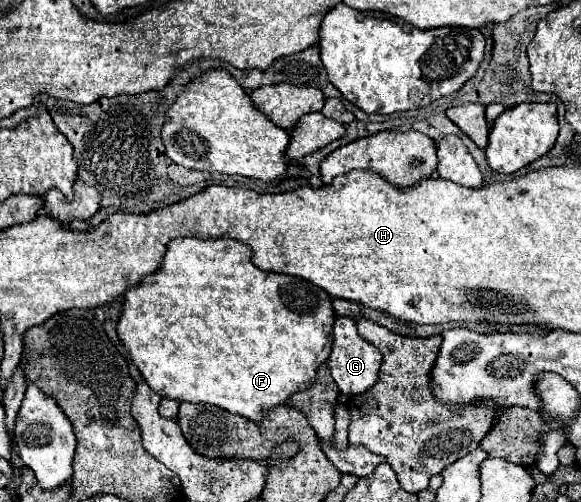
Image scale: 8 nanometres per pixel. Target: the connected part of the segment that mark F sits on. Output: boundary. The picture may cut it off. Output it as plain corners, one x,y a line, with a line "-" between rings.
174,238
172,244
166,246
166,254
162,258
162,264
156,272
148,274
146,278
142,278
142,282
134,288
128,288
124,292
124,304
122,304
122,312
118,318
118,338
122,342
122,346
128,350
128,356
132,360
132,364
140,370
142,378
146,380
146,384
160,396
160,398
172,398
178,402
206,402
206,404
214,404
220,406
232,414
240,414
246,416
250,420
262,420
272,408
286,404
286,400
312,386
312,382
316,380
316,370
318,366
328,360
330,356
330,346
332,346
332,326
334,326
334,310
332,310
332,300
330,296
314,286
312,282
306,282
304,278
296,278
296,276
288,276
288,274
276,274
276,272
264,272
260,268
256,268
250,260
252,250
246,244
240,244
236,240
230,238
222,238
222,240
200,240
200,238

